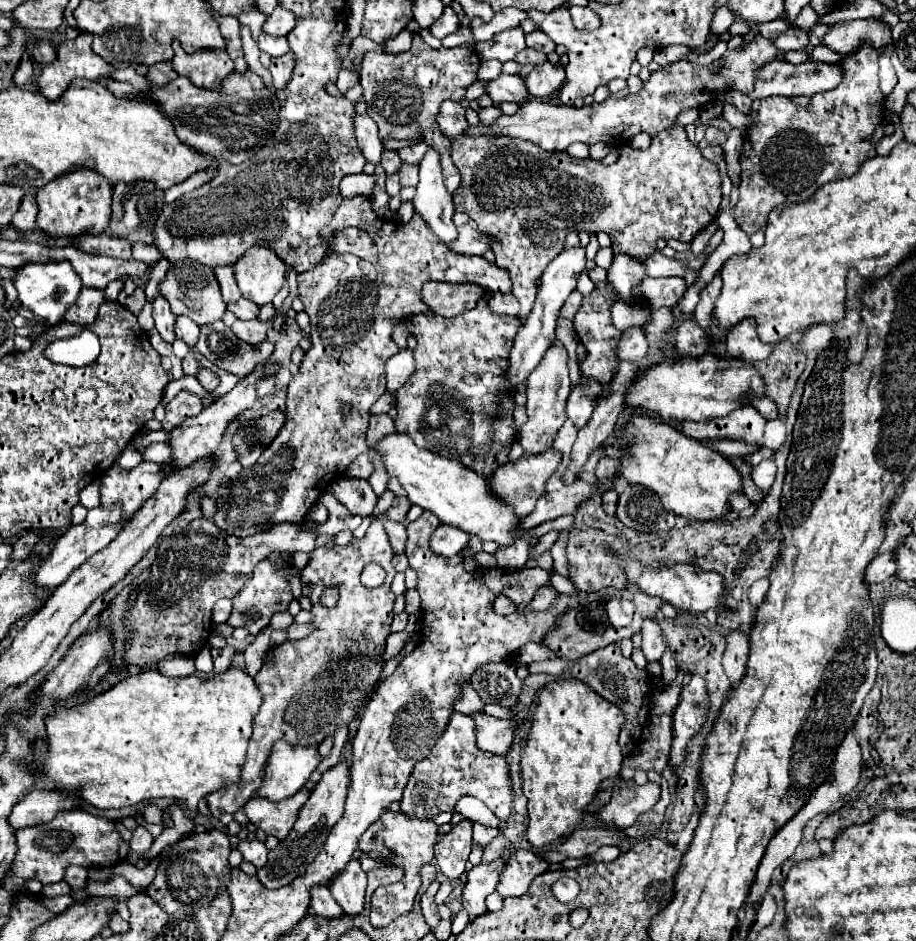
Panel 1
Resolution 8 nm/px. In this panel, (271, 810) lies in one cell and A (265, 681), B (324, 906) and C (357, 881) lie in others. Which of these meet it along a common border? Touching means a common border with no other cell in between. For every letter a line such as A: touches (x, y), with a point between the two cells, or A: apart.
A: touches (248, 801)
B: apart
C: apart

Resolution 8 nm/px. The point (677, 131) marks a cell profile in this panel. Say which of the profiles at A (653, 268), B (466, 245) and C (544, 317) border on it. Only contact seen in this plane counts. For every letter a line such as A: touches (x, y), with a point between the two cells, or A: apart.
A: touches (650, 255)
B: touches (484, 233)
C: touches (552, 260)

